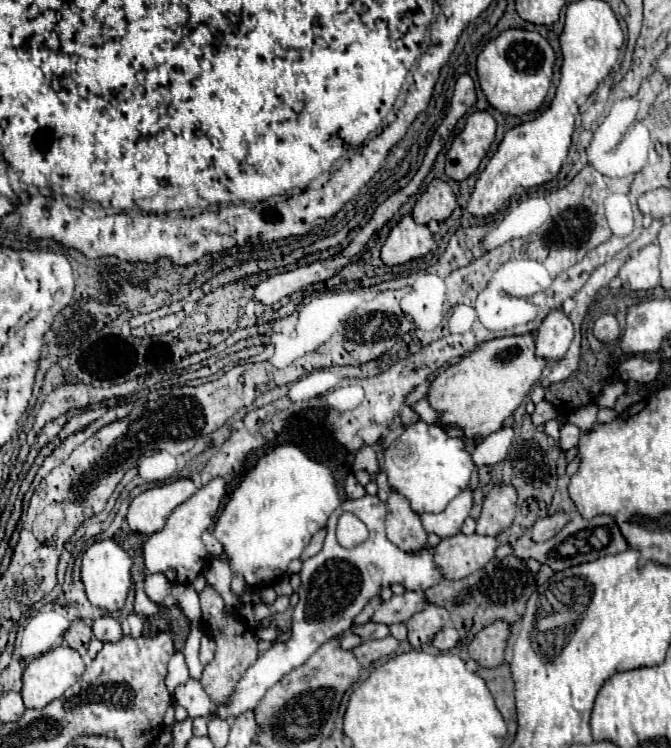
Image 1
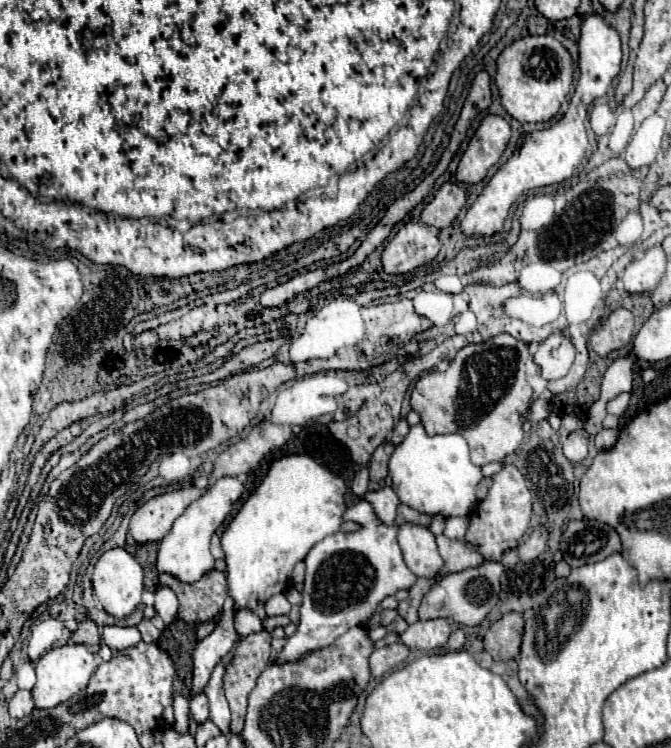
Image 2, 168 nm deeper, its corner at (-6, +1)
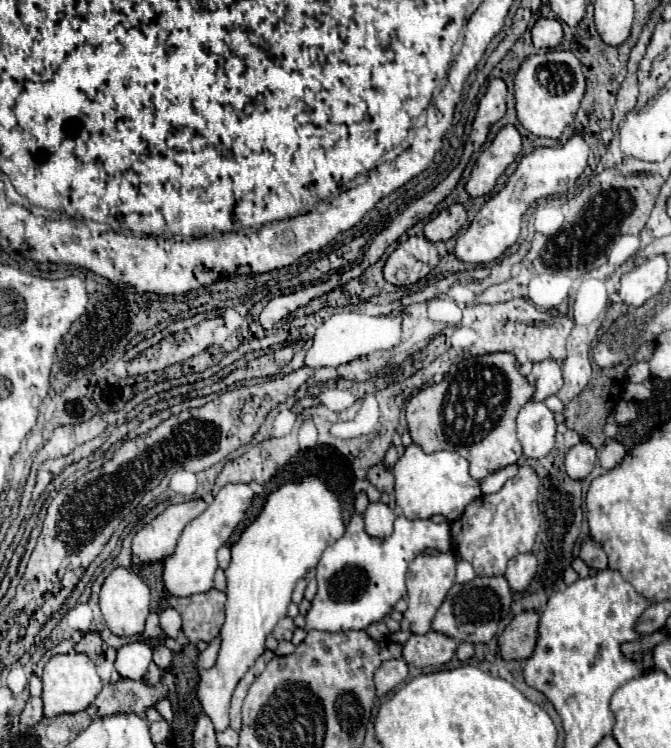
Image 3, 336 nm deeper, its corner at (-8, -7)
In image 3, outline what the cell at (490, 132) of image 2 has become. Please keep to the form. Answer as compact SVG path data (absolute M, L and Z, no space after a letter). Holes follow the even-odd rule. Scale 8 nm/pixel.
M502 126L492 144L478 156L466 182L466 192L470 196L488 194L496 186L496 180L502 176L502 172L516 160L520 150L520 132L514 126Z

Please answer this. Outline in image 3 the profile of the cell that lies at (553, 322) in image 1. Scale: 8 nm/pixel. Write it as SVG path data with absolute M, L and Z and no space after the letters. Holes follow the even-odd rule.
M542 360L534 364L532 372L526 376L532 384L536 384L534 400L546 400L562 388L562 364L556 360Z

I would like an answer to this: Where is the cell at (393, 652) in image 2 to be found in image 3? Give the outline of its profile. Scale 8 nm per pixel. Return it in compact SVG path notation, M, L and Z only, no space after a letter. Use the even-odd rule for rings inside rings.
M392 658L380 664L380 668L374 672L374 682L376 682L376 692L378 696L386 696L392 692L398 684L402 684L408 676L408 664L402 658Z

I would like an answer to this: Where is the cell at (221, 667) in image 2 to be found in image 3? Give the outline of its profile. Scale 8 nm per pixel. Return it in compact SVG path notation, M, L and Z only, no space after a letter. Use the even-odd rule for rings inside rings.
M304 476L300 480L286 482L278 490L274 490L268 496L262 512L256 516L256 520L250 526L246 526L246 530L234 542L232 560L230 560L230 566L226 568L226 580L228 580L226 596L228 596L228 600L226 600L226 622L220 632L222 646L218 652L216 666L206 670L198 684L198 698L200 698L202 710L204 710L204 714L210 716L210 720L214 722L214 728L218 732L226 730L230 726L230 720L228 720L230 696L232 696L238 680L256 662L256 658L266 650L264 648L266 636L274 630L278 620L286 616L294 584L300 578L304 578L310 570L314 570L324 548L328 544L340 540L344 536L344 532L346 532L346 528L344 528L344 520L340 514L338 496L318 476Z

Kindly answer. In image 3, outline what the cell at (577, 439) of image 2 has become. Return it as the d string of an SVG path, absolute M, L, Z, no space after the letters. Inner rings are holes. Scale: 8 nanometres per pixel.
M580 442L566 452L564 466L572 480L582 480L590 474L590 470L594 468L594 462L596 462L594 446L588 442Z

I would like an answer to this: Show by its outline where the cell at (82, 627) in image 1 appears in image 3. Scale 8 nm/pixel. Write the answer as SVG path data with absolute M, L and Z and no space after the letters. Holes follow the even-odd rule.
M86 632L80 642L74 646L76 652L82 652L86 656L90 656L92 662L100 664L104 662L104 650L102 650L102 638L98 632Z

